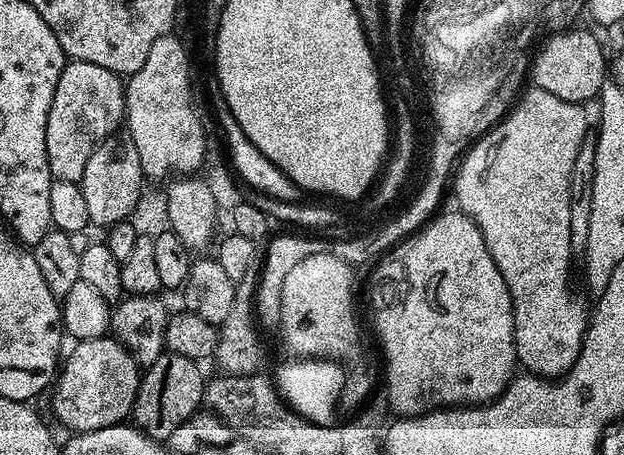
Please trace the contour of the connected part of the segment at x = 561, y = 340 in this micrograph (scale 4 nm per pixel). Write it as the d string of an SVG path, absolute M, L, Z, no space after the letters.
M528 88L514 102L513 108L494 128L487 130L462 154L453 173L458 208L477 223L509 287L515 316L515 355L528 374L558 379L569 372L579 358L589 324L589 305L567 286L573 256L570 251L569 179L581 143L589 135L587 113L578 101L557 99L549 91Z

